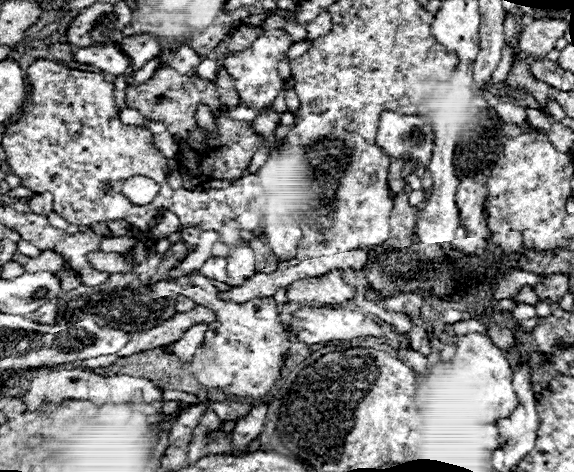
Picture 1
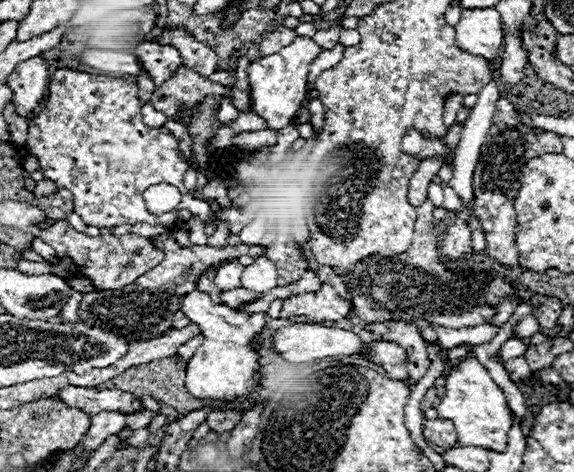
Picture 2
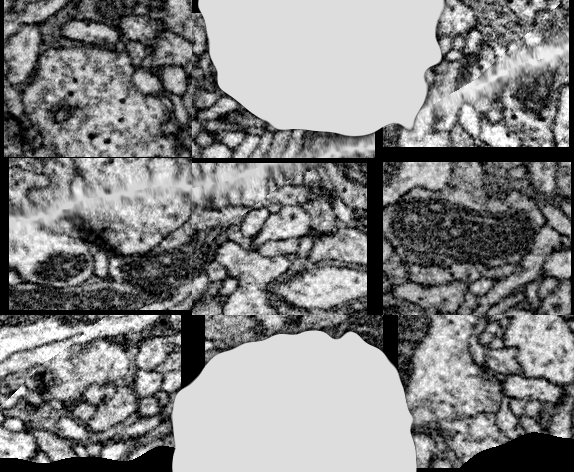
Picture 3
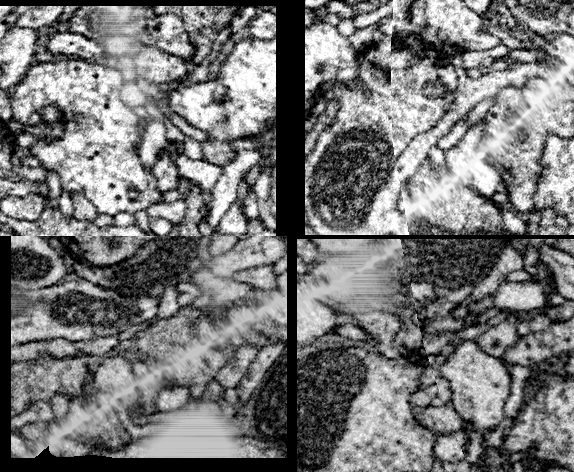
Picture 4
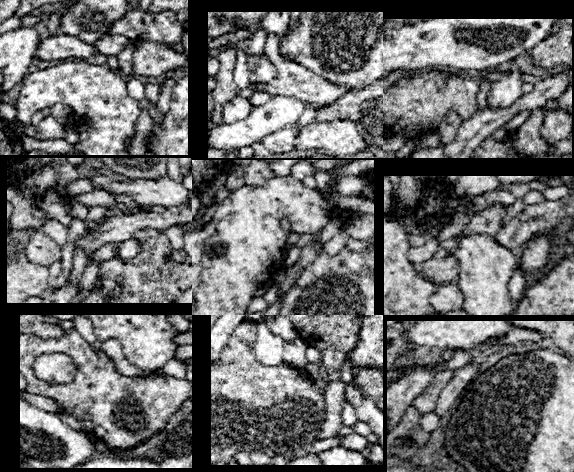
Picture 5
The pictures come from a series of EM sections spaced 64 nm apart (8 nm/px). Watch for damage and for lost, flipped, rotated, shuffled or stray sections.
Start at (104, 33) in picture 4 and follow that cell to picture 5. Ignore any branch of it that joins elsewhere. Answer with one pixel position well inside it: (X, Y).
(89, 19)

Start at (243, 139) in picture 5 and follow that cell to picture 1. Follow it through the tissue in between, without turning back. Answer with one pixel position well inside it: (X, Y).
(241, 264)

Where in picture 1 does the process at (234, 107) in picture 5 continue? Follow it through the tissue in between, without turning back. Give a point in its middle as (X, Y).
(215, 268)

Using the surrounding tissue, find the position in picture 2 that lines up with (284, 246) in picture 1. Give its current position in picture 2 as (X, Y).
(304, 256)

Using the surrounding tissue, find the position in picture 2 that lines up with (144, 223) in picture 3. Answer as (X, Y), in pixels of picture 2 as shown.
(119, 262)

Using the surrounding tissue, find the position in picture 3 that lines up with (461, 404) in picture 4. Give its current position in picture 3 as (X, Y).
(532, 370)

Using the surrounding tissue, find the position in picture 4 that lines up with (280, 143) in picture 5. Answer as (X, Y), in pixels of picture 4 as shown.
(265, 279)

